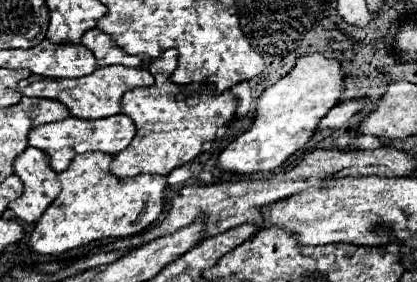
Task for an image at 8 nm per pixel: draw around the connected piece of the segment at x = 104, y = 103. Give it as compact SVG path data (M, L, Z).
M105 66L97 68L93 74L83 76L83 78L45 78L31 74L29 78L19 82L19 92L23 96L35 96L35 98L53 98L59 100L61 104L67 106L69 114L75 118L107 118L113 114L119 114L119 102L121 96L127 90L133 90L137 86L151 86L153 76L145 68L125 68L125 66Z

